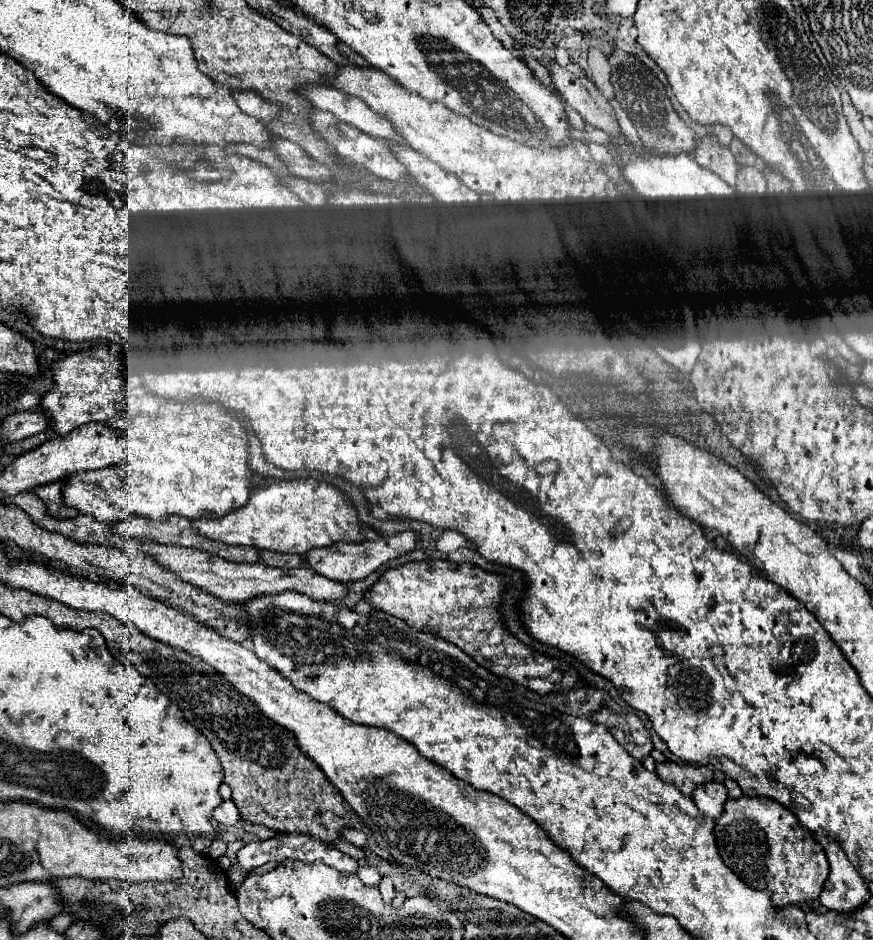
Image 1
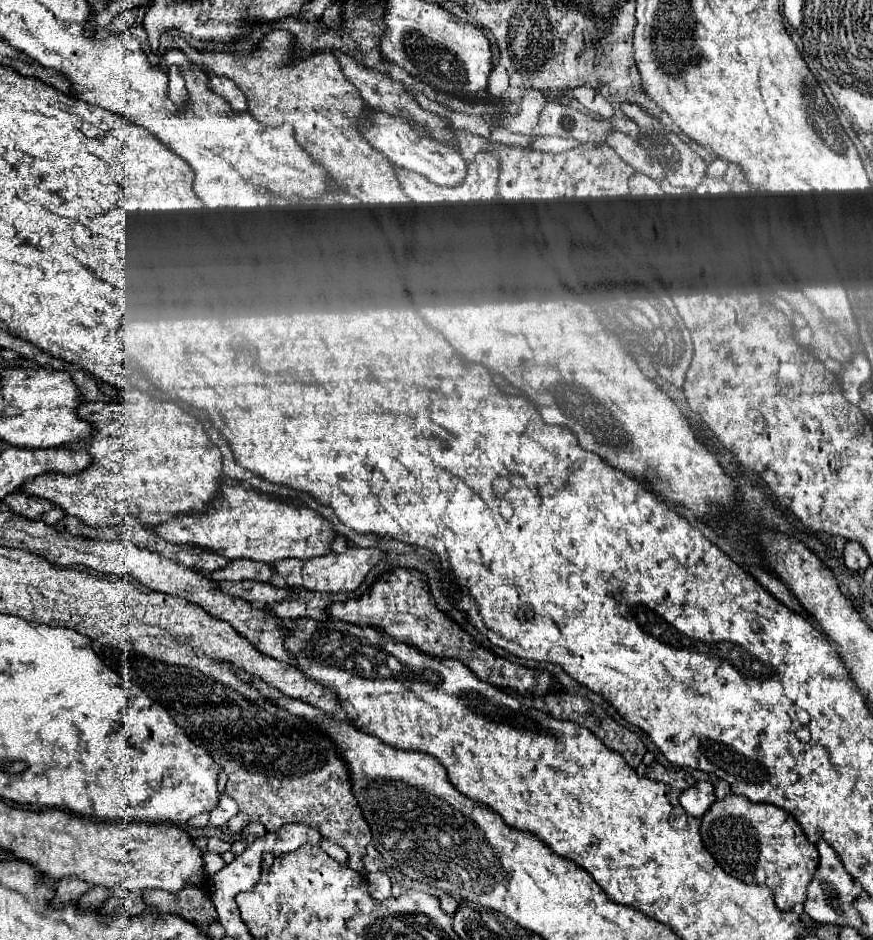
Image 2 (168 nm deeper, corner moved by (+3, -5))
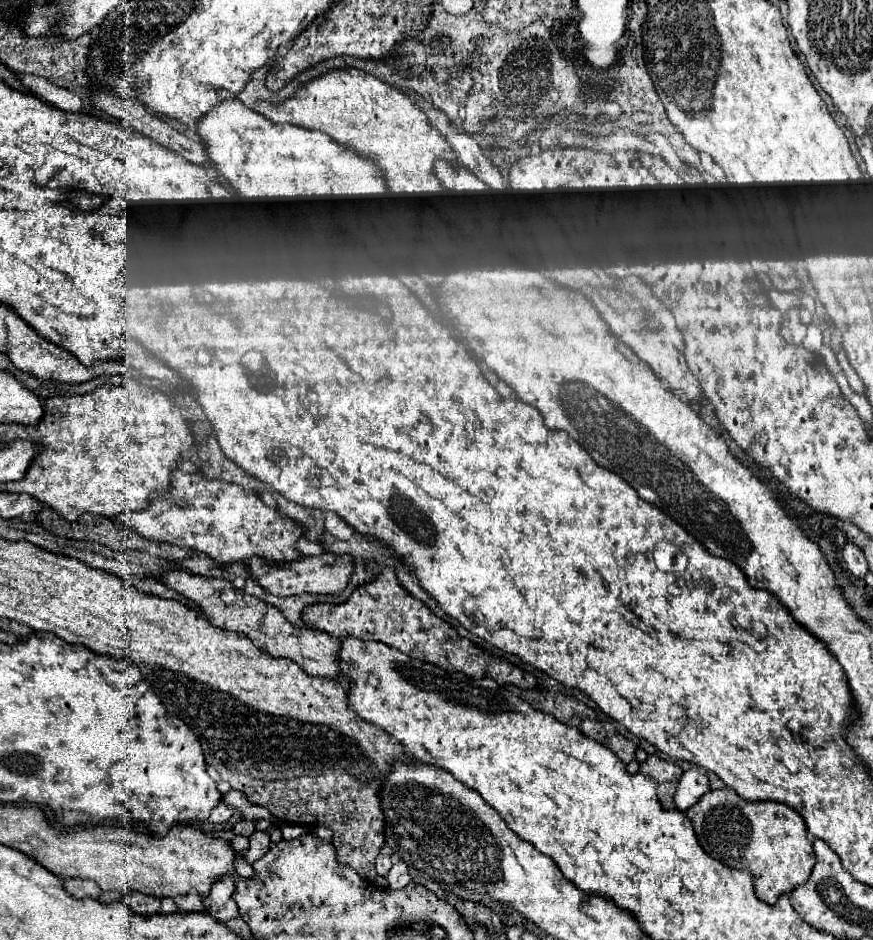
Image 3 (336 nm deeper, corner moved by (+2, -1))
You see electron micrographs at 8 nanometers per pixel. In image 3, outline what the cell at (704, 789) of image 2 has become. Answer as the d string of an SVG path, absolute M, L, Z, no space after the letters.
M692 767L688 771L682 773L680 781L678 781L678 789L674 793L674 803L678 811L686 811L688 807L692 807L706 791L710 791L708 779L704 773L698 771L698 767Z

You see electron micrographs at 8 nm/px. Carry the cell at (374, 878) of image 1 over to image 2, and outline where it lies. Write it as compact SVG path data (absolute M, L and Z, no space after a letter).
M323 839L321 841L321 847L335 859L335 861L339 861L341 865L345 865L347 863L347 853L339 847L339 845L335 845L335 843L331 843L331 841L327 841L327 839Z

